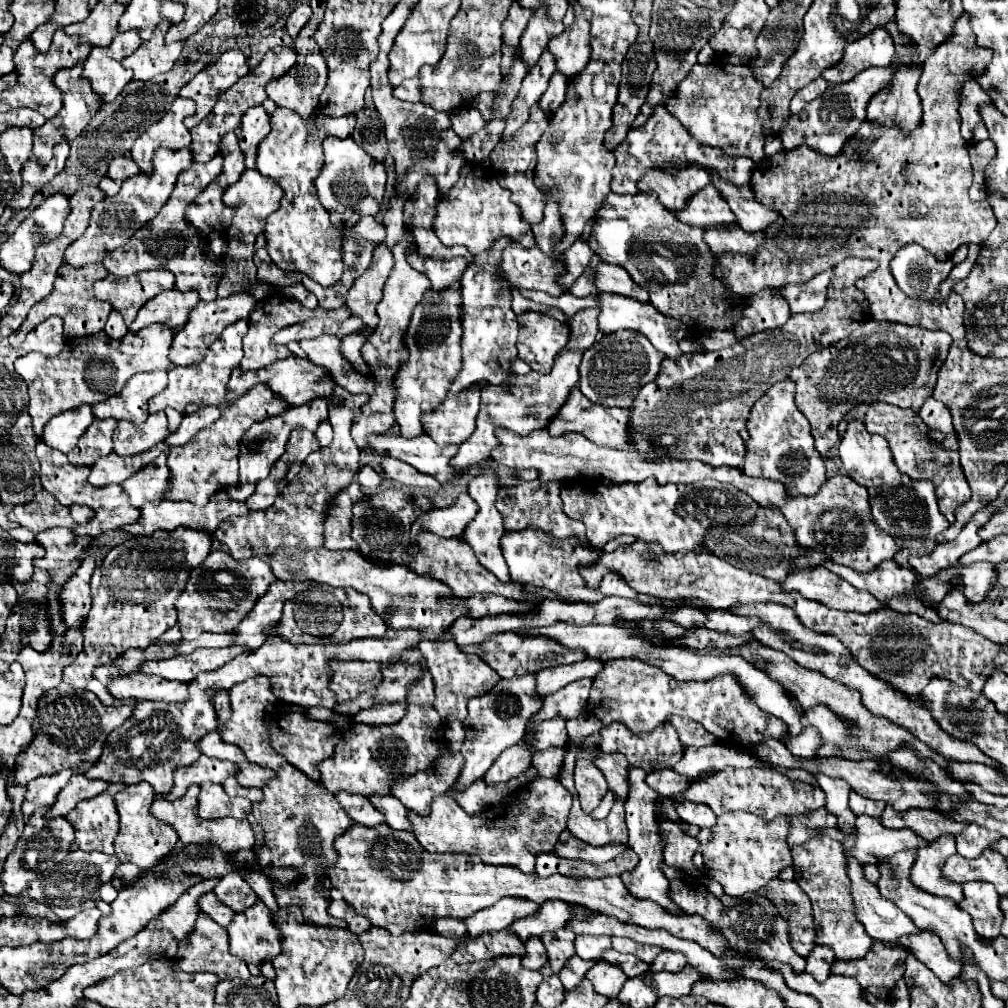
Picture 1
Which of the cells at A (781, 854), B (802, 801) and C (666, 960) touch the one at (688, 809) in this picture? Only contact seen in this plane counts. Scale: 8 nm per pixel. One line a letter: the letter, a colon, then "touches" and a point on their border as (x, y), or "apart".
A: touches (710, 826)
B: touches (698, 803)
C: apart

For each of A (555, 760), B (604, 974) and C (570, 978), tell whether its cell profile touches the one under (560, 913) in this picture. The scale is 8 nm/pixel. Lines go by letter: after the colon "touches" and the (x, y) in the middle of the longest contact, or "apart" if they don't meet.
A: apart
B: apart
C: apart

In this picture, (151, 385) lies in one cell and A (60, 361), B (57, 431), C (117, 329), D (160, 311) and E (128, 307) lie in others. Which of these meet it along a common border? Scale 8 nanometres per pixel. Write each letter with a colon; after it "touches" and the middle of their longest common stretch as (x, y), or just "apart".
A: touches (126, 382)
B: touches (92, 412)
C: apart
D: apart
E: apart

